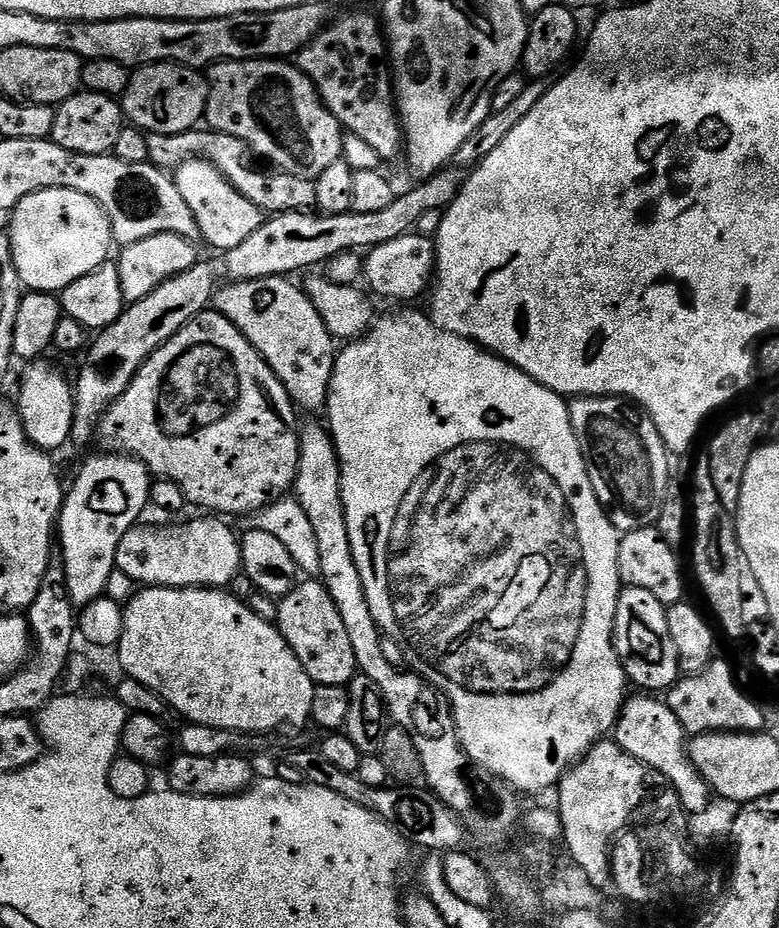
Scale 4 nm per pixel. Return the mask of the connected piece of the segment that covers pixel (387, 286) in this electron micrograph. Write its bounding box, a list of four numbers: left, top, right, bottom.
[363,230,436,300]

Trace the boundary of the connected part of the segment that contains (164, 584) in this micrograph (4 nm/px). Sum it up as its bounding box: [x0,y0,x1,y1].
[116,514,242,590]

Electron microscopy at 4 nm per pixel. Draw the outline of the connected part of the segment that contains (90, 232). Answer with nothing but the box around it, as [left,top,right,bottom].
[8,188,114,294]

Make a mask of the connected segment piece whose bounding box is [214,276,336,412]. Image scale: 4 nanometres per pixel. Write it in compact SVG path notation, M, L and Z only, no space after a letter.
M267 276L257 280L237 280L225 283L216 289L214 308L226 317L247 340L253 344L260 356L274 370L283 388L287 390L293 405L301 411L323 411L328 401L330 378L333 366L336 364L336 348L334 337L328 333L324 320L314 310L310 298L299 287L292 285L293 281L278 276Z

